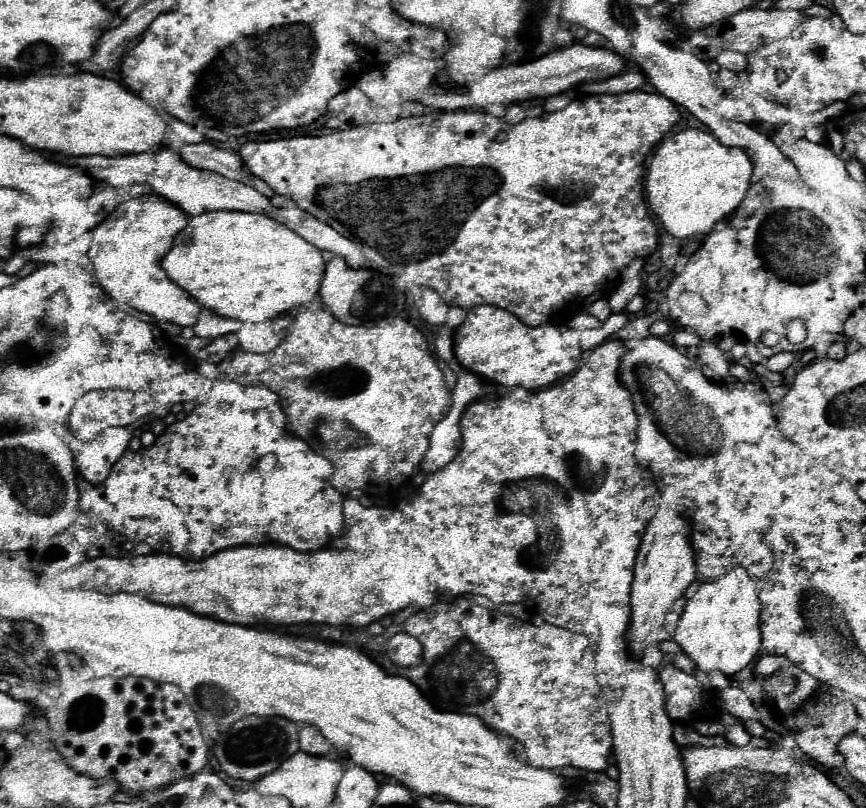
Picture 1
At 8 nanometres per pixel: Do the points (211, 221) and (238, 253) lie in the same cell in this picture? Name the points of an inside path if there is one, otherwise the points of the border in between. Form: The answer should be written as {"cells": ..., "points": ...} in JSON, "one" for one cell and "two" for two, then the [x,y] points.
{"cells":"one","points":[[226,240]]}

